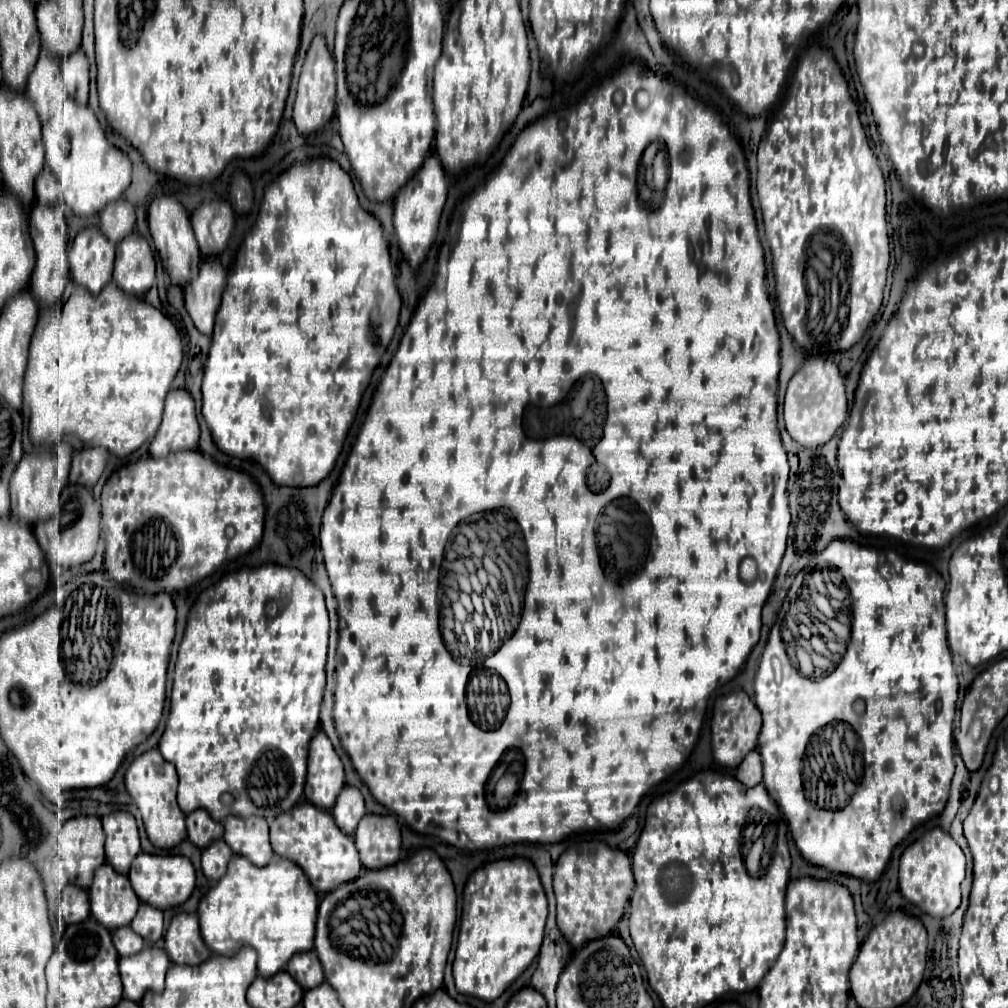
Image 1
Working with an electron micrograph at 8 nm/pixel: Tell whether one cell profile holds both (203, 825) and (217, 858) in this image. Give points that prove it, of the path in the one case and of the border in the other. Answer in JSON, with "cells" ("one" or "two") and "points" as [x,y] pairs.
{"cells":"two","points":[[202,850],[206,849],[206,847],[209,847],[214,841],[217,841],[219,838],[223,838]]}

